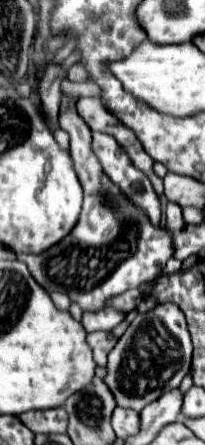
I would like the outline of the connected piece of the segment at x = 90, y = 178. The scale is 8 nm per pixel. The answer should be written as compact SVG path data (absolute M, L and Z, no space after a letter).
M63 96L59 126L71 136L69 150L77 178L85 192L79 222L59 244L49 250L41 254L17 254L17 258L27 264L31 276L47 292L65 290L71 302L79 304L83 312L97 312L105 308L109 298L155 280L173 256L173 242L171 232L165 226L153 226L149 216L103 172L101 162L91 148L91 130L77 114L75 102L75 98Z

